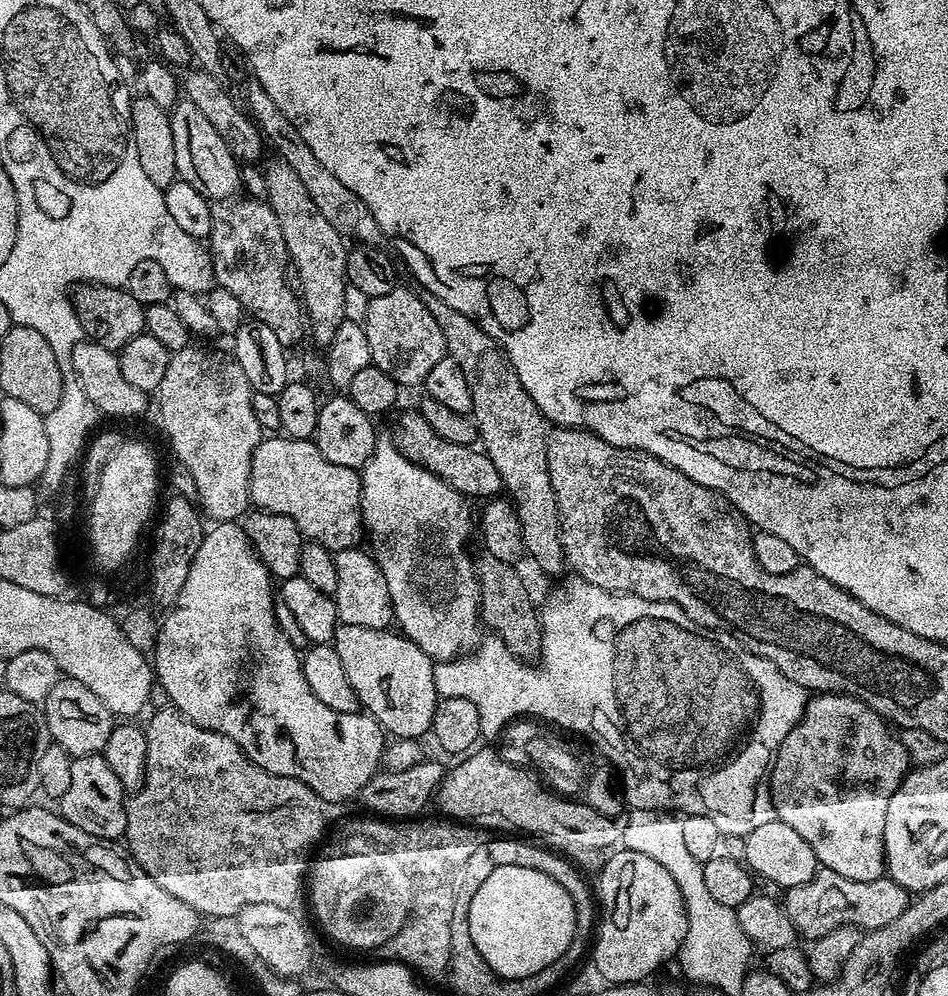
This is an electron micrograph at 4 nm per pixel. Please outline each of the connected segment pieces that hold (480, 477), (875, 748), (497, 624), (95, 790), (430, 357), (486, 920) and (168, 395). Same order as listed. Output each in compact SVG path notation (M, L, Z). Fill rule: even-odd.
M417 409L406 410L400 413L395 422L394 430L390 433L393 444L408 460L423 465L436 477L442 478L447 485L454 487L464 496L469 498L482 498L486 500L497 497L503 491L501 475L494 467L488 454L473 445L446 442L438 438L422 418Z
M822 692L813 695L804 707L804 717L797 722L794 730L790 730L790 734L786 734L782 746L776 752L776 759L772 762L770 783L772 785L772 805L776 807L776 819L786 822L786 826L791 826L810 845L810 850L814 850L816 863L820 868L834 870L834 874L842 874L842 878L850 878L854 882L874 882L879 876L885 875L886 872L884 862L886 806L890 806L890 798L894 798L894 790L898 790L898 786L909 771L908 747L904 745L903 739L889 727L877 712L870 710L870 706L866 706L866 702L862 702L853 696L845 696L842 692Z
M484 552L475 557L476 577L480 583L480 619L483 627L491 635L497 636L507 648L518 657L532 658L540 650L540 629L542 621L537 609L532 609L528 588L515 571L513 565L494 558L494 554Z
M103 755L94 756L77 756L70 766L70 787L66 789L66 794L58 797L58 811L64 819L69 820L74 826L78 826L78 830L84 832L85 837L95 838L100 842L116 842L112 840L120 840L126 830L126 793L122 782L118 782L118 778L114 774L114 770L110 770L110 762L106 762Z
M404 286L390 290L390 294L371 297L366 306L366 318L363 326L366 342L370 342L372 363L378 370L386 370L386 374L390 374L390 378L394 378L394 382L401 386L423 385L426 374L430 374L433 366L442 362L442 358L446 355L446 338L442 338L442 330L438 326L438 322L434 322L434 314L430 314L430 310L419 295L416 297L410 289L404 288Z
M509 864L495 865L493 872L488 879L486 879L486 882L482 883L479 895L484 898L485 896L488 896L488 909L483 912L483 910L480 909L480 906L473 907L469 918L470 934L475 938L480 938L484 932L485 938L488 939L488 948L486 944L486 959L488 965L494 969L501 980L527 980L528 977L538 974L542 969L550 967L556 960L562 958L562 954L567 950L570 946L570 942L578 934L578 928L576 928L576 920L578 924L578 913L574 906L574 902L570 898L570 894L562 885L560 885L560 883L558 883L558 881L554 878L550 878L550 874L542 874L542 870L530 870L526 866L510 866Z
M189 346L172 353L170 366L154 393L154 412L160 419L160 428L166 439L172 443L175 459L194 477L198 486L196 500L203 515L212 522L232 522L249 511L250 466L252 455L258 443L258 425L254 418L251 388L247 385L246 374L238 366L235 355L215 352L212 348Z

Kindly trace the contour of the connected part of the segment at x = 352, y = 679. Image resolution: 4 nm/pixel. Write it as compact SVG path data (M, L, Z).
M340 624L334 646L346 670L346 682L360 699L360 707L380 724L389 737L420 740L432 731L436 709L434 661L413 640L396 630L370 630Z

